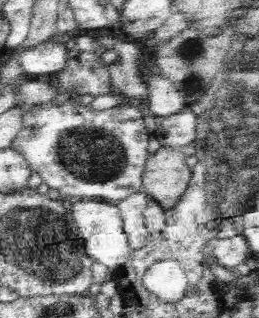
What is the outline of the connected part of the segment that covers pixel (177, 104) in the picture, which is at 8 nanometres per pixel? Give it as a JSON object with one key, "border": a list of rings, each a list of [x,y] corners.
{"border":[[[162,74],[150,75],[147,83],[148,97],[144,108],[158,120],[169,117],[183,109],[184,96],[174,88],[173,82]]]}

